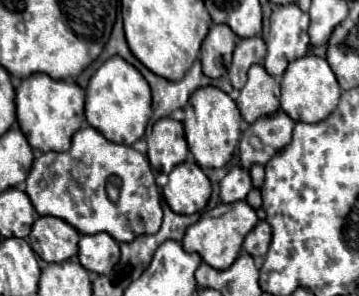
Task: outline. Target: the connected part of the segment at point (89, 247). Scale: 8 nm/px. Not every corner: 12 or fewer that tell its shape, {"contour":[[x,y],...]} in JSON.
{"contour":[[108,233],[84,235],[78,261],[86,271],[108,275],[120,247]]}

